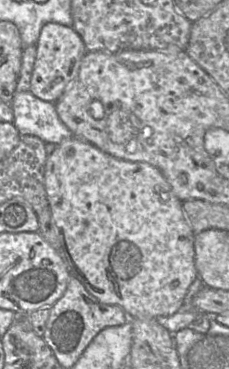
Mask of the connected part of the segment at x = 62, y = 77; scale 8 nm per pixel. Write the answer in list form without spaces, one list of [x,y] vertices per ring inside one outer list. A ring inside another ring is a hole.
[[[52,22],[42,27],[35,48],[36,55],[29,91],[43,101],[55,103],[77,75],[82,58],[88,50],[72,26]]]

